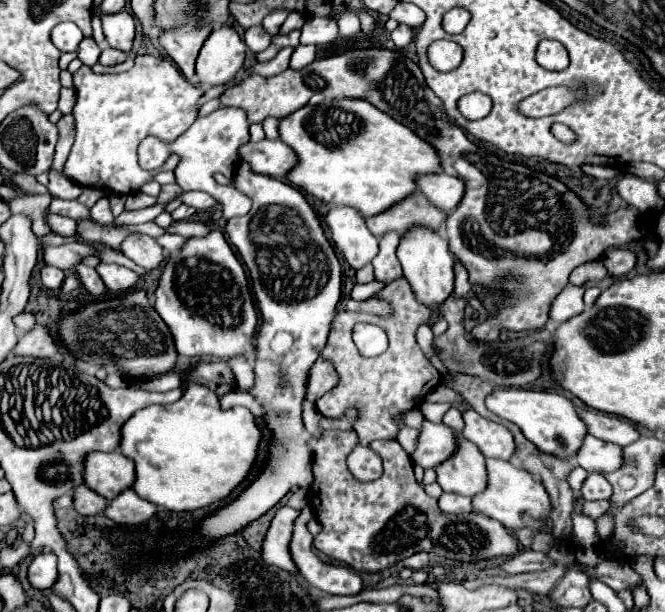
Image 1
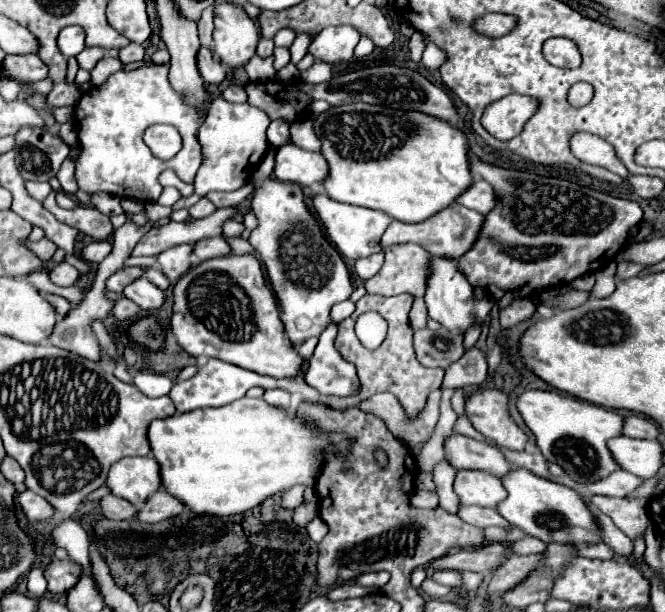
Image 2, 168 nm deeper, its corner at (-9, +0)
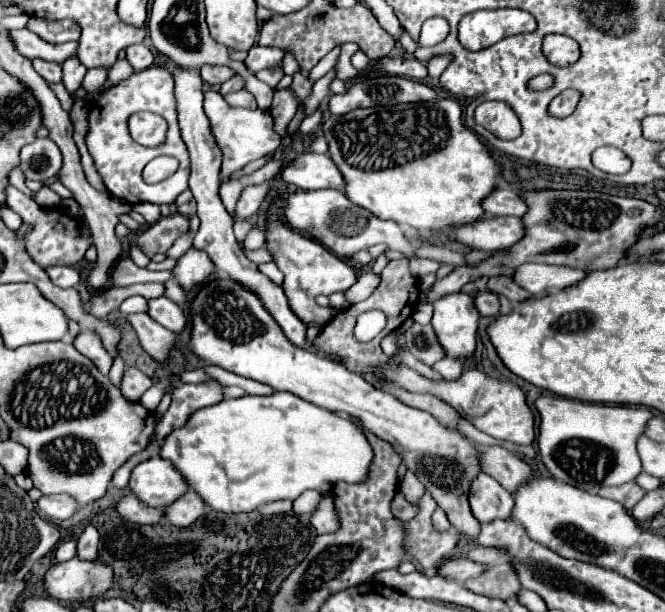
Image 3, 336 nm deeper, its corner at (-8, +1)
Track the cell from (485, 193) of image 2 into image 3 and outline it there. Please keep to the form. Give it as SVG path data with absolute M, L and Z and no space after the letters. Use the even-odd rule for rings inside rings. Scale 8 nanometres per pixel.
M497 189L497 191L493 191L483 201L483 209L489 215L515 215L515 217L523 217L527 213L525 201L519 197L517 191L511 191L511 189Z

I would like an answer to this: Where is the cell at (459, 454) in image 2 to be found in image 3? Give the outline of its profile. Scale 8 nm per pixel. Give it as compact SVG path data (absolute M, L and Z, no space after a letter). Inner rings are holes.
M481 447L481 463L483 471L497 479L509 493L517 493L533 477L531 467L503 447Z

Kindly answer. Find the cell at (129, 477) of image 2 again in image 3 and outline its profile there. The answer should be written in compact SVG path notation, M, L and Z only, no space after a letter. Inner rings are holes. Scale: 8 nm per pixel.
M153 455L133 469L129 489L151 507L167 507L183 497L189 487L171 461Z

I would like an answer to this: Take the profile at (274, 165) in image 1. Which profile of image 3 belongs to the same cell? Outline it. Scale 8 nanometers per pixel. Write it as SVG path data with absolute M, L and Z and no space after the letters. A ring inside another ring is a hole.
M301 153L283 169L283 179L301 189L343 189L345 179L329 155Z

